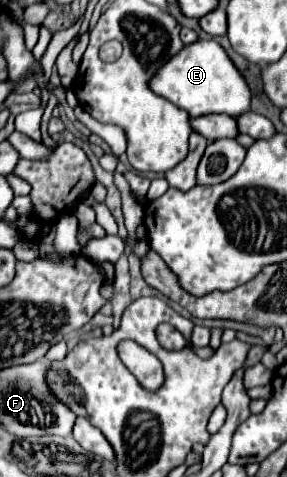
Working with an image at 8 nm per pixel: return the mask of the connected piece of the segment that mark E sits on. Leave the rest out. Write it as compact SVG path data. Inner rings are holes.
M197 39L195 43L185 45L153 75L153 79L149 79L149 87L155 95L185 109L191 117L207 113L225 113L237 117L249 111L251 103L251 93L245 79L235 69L223 47L213 39Z

